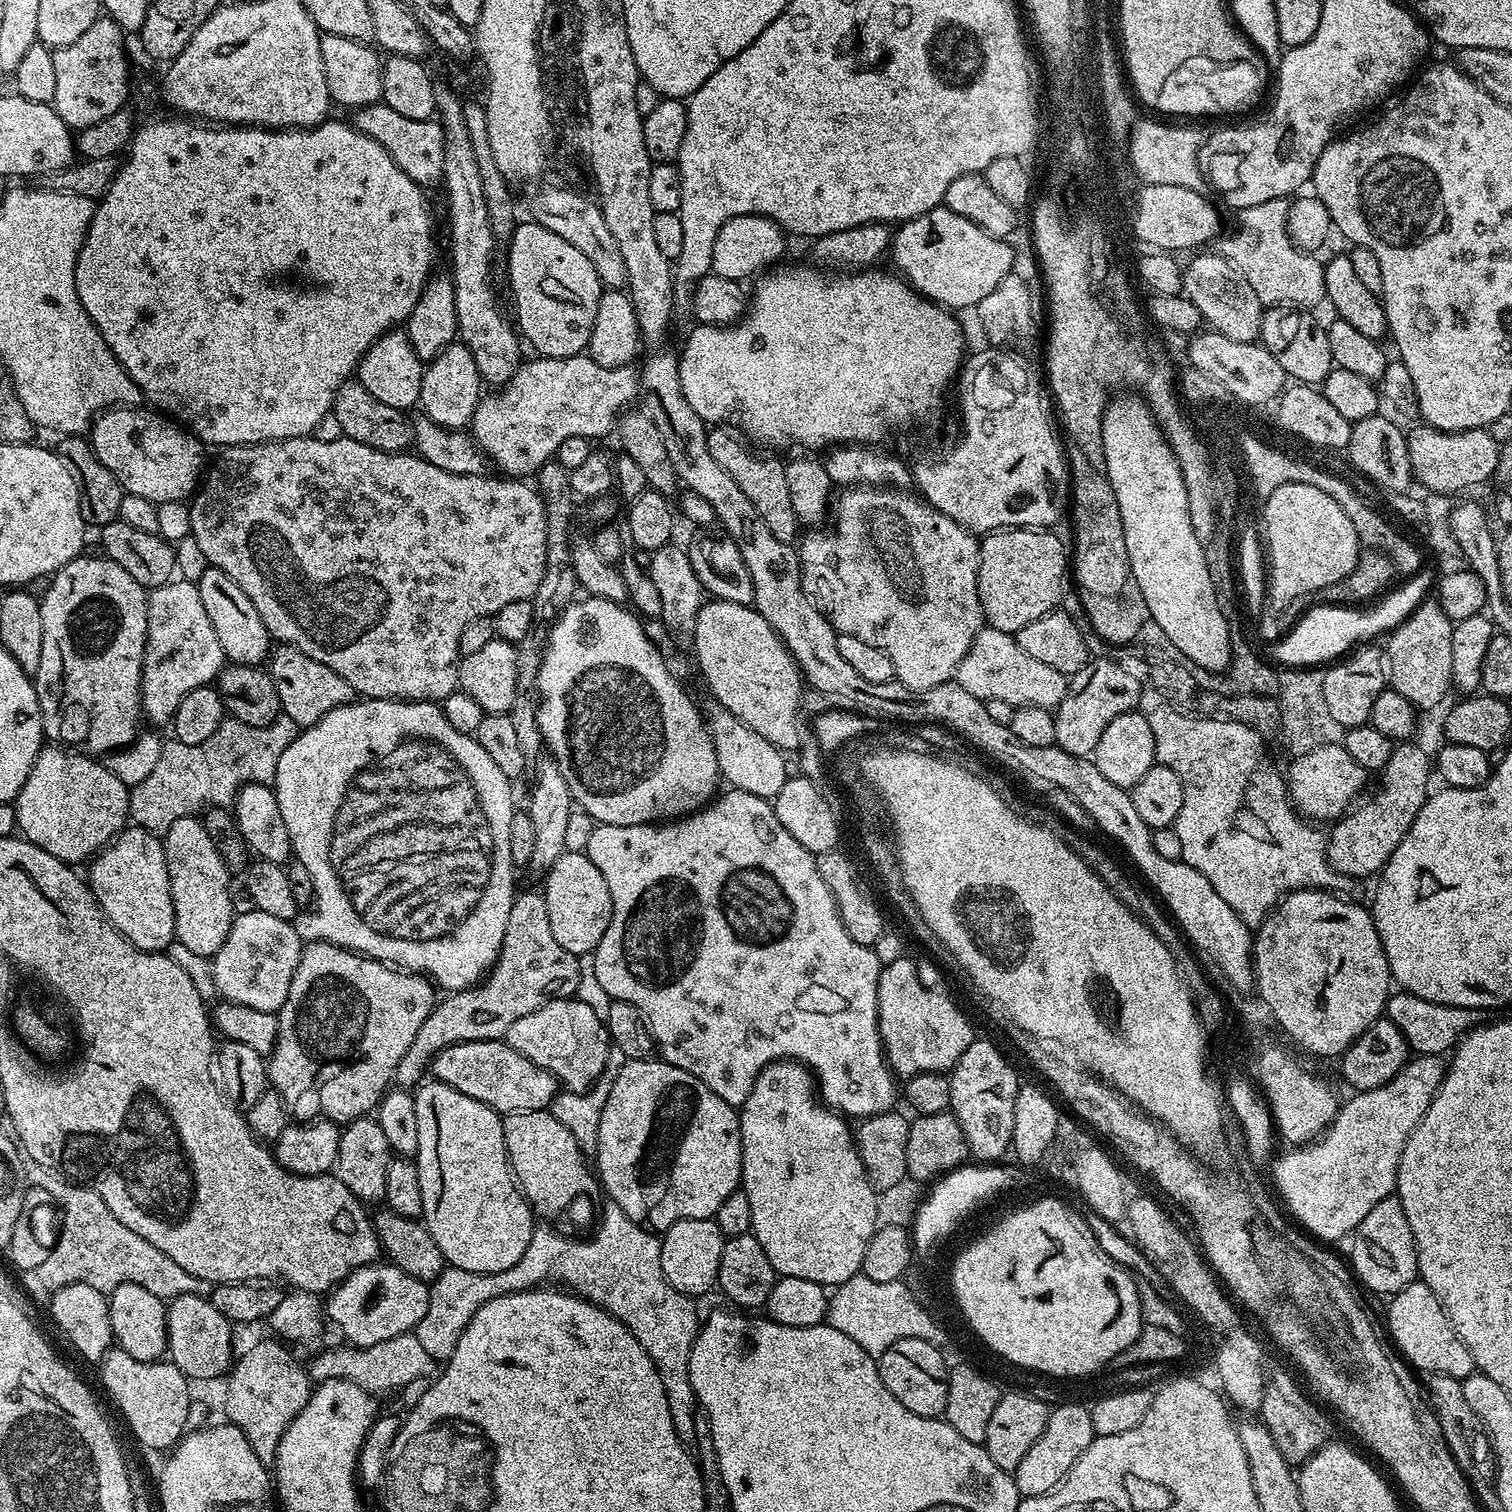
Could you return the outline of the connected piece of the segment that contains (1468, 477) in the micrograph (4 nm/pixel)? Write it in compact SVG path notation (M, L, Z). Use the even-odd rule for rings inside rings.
M1419 426L1413 432L1407 433L1408 453L1410 454L1410 466L1417 485L1421 484L1428 492L1440 492L1455 494L1463 488L1472 488L1475 484L1484 484L1491 481L1496 475L1498 466L1498 454L1501 441L1491 436L1488 428L1471 428L1465 432L1439 432L1436 428Z

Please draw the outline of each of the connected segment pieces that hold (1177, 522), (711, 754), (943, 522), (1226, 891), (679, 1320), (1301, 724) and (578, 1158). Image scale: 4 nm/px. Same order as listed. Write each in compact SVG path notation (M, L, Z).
M1124 395L1128 396L1121 400L1113 399L1105 407L1101 426L1105 474L1108 475L1108 481L1114 490L1114 498L1118 498L1130 570L1138 582L1138 590L1142 590L1150 620L1161 627L1163 639L1172 643L1189 665L1197 669L1205 668L1208 674L1223 673L1231 662L1233 629L1228 626L1229 617L1224 616L1219 608L1217 586L1211 580L1208 569L1205 541L1200 540L1198 534L1194 534L1194 526L1190 526L1190 510L1182 470L1167 438L1164 437L1164 432L1152 415L1152 409L1135 395Z
M588 596L577 599L568 605L555 620L548 638L548 645L544 652L544 661L538 670L540 679L540 708L536 711L540 733L544 739L551 759L562 770L566 784L570 786L570 794L578 805L579 811L590 814L592 819L601 824L614 826L638 826L639 824L655 824L657 822L671 822L683 818L693 812L699 812L705 804L717 795L722 777L718 758L714 750L711 731L706 727L706 720L700 717L694 701L688 697L688 692L676 681L674 673L668 669L662 653L656 649L654 641L648 637L646 629L640 625L640 620L630 612L624 604L615 604L601 596Z
M852 486L840 497L834 500L834 516L836 512L836 525L832 532L812 530L804 541L798 544L800 558L800 581L804 592L810 597L812 603L820 609L820 613L830 621L839 634L854 634L854 638L862 638L862 642L870 642L870 646L878 646L894 662L894 674L901 684L905 684L911 692L921 693L938 686L942 682L953 679L956 667L970 650L974 638L985 627L982 602L978 598L978 562L980 561L980 540L967 528L954 522L946 514L933 508L927 500L908 490L897 490L891 486Z
M1164 706L1168 708L1156 708L1153 712L1147 713L1150 722L1150 731L1154 733L1156 739L1156 763L1162 766L1170 766L1170 770L1174 770L1174 774L1178 774L1178 778L1182 778L1182 810L1178 810L1178 818L1175 822L1175 830L1179 840L1182 841L1182 854L1180 859L1185 864L1194 866L1194 870L1198 870L1210 882L1210 886L1214 886L1214 890L1218 890L1218 894L1222 894L1222 898L1226 898L1226 902L1230 902L1232 909L1246 921L1250 926L1259 926L1264 923L1264 917L1284 899L1290 892L1298 892L1302 888L1323 888L1325 892L1334 892L1344 897L1345 900L1363 901L1364 892L1360 889L1361 881L1354 876L1347 876L1338 870L1334 870L1334 866L1330 866L1328 861L1328 838L1322 831L1319 832L1315 823L1309 822L1305 817L1301 816L1292 806L1292 801L1288 799L1288 786L1283 775L1276 773L1276 768L1272 765L1272 760L1268 757L1268 752L1264 749L1265 737L1256 729L1244 724L1240 720L1229 720L1227 718L1213 718L1203 714L1189 714L1184 710L1177 710L1172 706Z
M605 1203L604 1213L602 1211L598 1216L598 1223L595 1225L596 1233L589 1240L575 1240L572 1236L563 1236L560 1232L555 1232L551 1228L551 1223L540 1222L532 1229L532 1237L530 1238L530 1246L526 1246L526 1254L522 1254L522 1258L518 1262L514 1262L514 1266L510 1266L510 1270L498 1270L498 1274L478 1274L477 1272L467 1272L461 1268L451 1266L445 1267L444 1272L438 1274L435 1281L430 1284L428 1290L428 1305L426 1306L426 1314L422 1314L422 1318L416 1323L414 1335L418 1338L418 1342L422 1342L422 1346L426 1350L426 1354L432 1356L433 1361L446 1362L454 1354L454 1346L458 1342L458 1338L462 1338L462 1332L466 1330L466 1326L470 1322L470 1318L474 1318L478 1314L478 1310L482 1310L486 1306L486 1302L490 1302L499 1296L508 1296L512 1292L525 1292L531 1288L538 1288L551 1282L556 1286L563 1286L565 1289L571 1290L573 1293L581 1294L585 1300L598 1307L606 1310L622 1321L626 1327L634 1334L634 1338L638 1338L638 1342L642 1342L642 1350L646 1350L646 1354L650 1354L650 1358L654 1362L654 1366L658 1370L658 1374L662 1378L662 1386L666 1390L666 1400L670 1402L670 1416L674 1422L674 1428L678 1434L678 1438L685 1442L695 1441L696 1431L694 1430L694 1422L698 1415L698 1405L696 1395L694 1394L694 1386L690 1386L690 1350L696 1341L697 1331L702 1323L701 1317L696 1317L696 1308L693 1297L682 1294L678 1290L674 1290L674 1286L670 1286L670 1282L666 1282L666 1274L662 1274L662 1250L660 1249L660 1236L655 1231L649 1230L643 1224L636 1224L626 1215L626 1213L614 1203Z
M1292 668L1279 677L1278 703L1280 705L1280 734L1295 750L1308 751L1325 744L1339 744L1344 741L1344 728L1330 715L1326 696L1323 693L1325 671L1320 668Z
M541 1110L539 1112L510 1112L503 1117L504 1121L504 1141L508 1147L508 1165L512 1168L512 1174L516 1178L516 1183L520 1185L521 1192L524 1193L524 1198L527 1200L528 1205L532 1207L533 1213L540 1218L552 1218L548 1216L563 1217L568 1211L571 1202L576 1196L581 1195L582 1190L588 1184L588 1168L590 1172L590 1164L586 1161L586 1154L580 1149L580 1143L574 1138L574 1134L570 1134L570 1130L566 1130L566 1126L562 1126L562 1122L558 1122L558 1118L554 1118L551 1111Z

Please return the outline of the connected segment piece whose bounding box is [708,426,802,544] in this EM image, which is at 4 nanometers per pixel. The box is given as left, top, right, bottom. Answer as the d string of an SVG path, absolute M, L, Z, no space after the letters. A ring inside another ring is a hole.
M716 426L709 431L708 449L710 455L714 457L714 462L718 462L722 470L732 473L739 480L746 498L754 502L754 510L762 514L762 522L770 526L770 534L774 534L774 538L779 538L782 542L792 544L797 539L796 531L801 531L802 525L794 514L794 502L790 502L790 489L786 486L785 461L748 460L752 456L753 449L735 431L724 426Z

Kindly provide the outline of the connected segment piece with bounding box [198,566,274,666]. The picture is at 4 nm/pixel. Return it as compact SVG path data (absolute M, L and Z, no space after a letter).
M209 566L202 574L198 587L202 606L206 606L206 614L210 614L210 626L214 626L218 642L222 642L225 657L234 664L263 665L274 647L274 641L268 635L258 610L254 610L254 602L242 594L238 582L234 582L230 574Z

